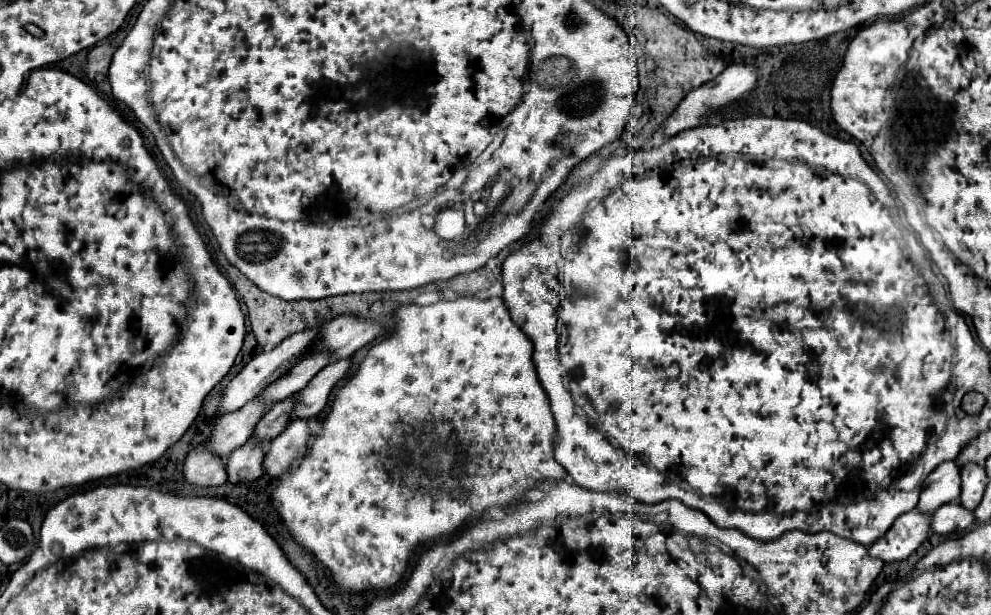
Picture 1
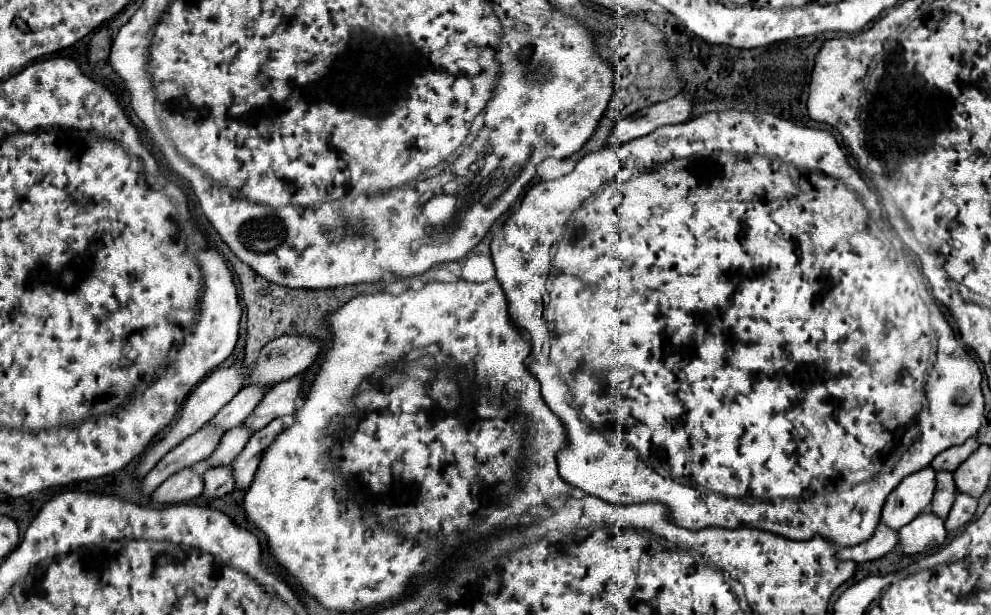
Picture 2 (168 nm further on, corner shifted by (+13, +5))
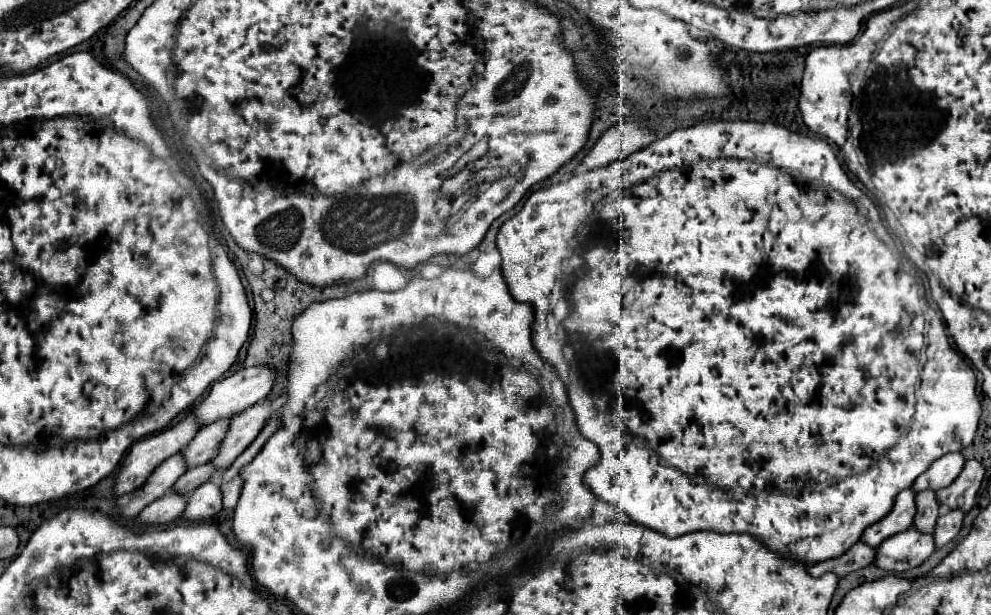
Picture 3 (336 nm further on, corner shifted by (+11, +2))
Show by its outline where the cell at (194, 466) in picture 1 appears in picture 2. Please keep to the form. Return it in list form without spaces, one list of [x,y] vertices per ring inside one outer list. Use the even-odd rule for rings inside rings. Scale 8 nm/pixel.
[[[182,469],[174,473],[168,481],[164,481],[150,499],[160,505],[172,505],[172,503],[188,503],[196,499],[204,489],[202,479],[192,469]]]

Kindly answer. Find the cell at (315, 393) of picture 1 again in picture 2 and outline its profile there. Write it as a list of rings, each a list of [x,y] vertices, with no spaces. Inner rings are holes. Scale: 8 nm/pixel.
[[[296,375],[290,381],[282,381],[278,385],[272,385],[268,389],[268,393],[262,397],[262,401],[256,405],[256,409],[248,415],[248,419],[244,421],[244,427],[248,431],[256,433],[276,417],[294,415],[294,411],[296,411],[294,399],[300,393],[300,381],[302,381],[302,377]]]

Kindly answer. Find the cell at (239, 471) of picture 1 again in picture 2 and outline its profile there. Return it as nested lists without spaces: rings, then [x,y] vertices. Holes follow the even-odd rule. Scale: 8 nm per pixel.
[[[214,467],[208,469],[204,475],[204,497],[206,499],[216,499],[222,497],[226,493],[234,491],[234,479],[232,479],[232,471],[230,467]]]

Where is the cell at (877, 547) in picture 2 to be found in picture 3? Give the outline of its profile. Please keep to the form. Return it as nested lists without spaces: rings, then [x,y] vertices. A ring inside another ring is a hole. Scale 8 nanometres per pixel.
[[[858,542],[846,554],[832,558],[832,560],[824,560],[822,564],[814,564],[808,570],[812,576],[822,576],[826,572],[836,572],[838,576],[846,576],[858,568],[870,566],[874,562],[874,556],[876,556],[876,548],[872,548],[864,542]]]

